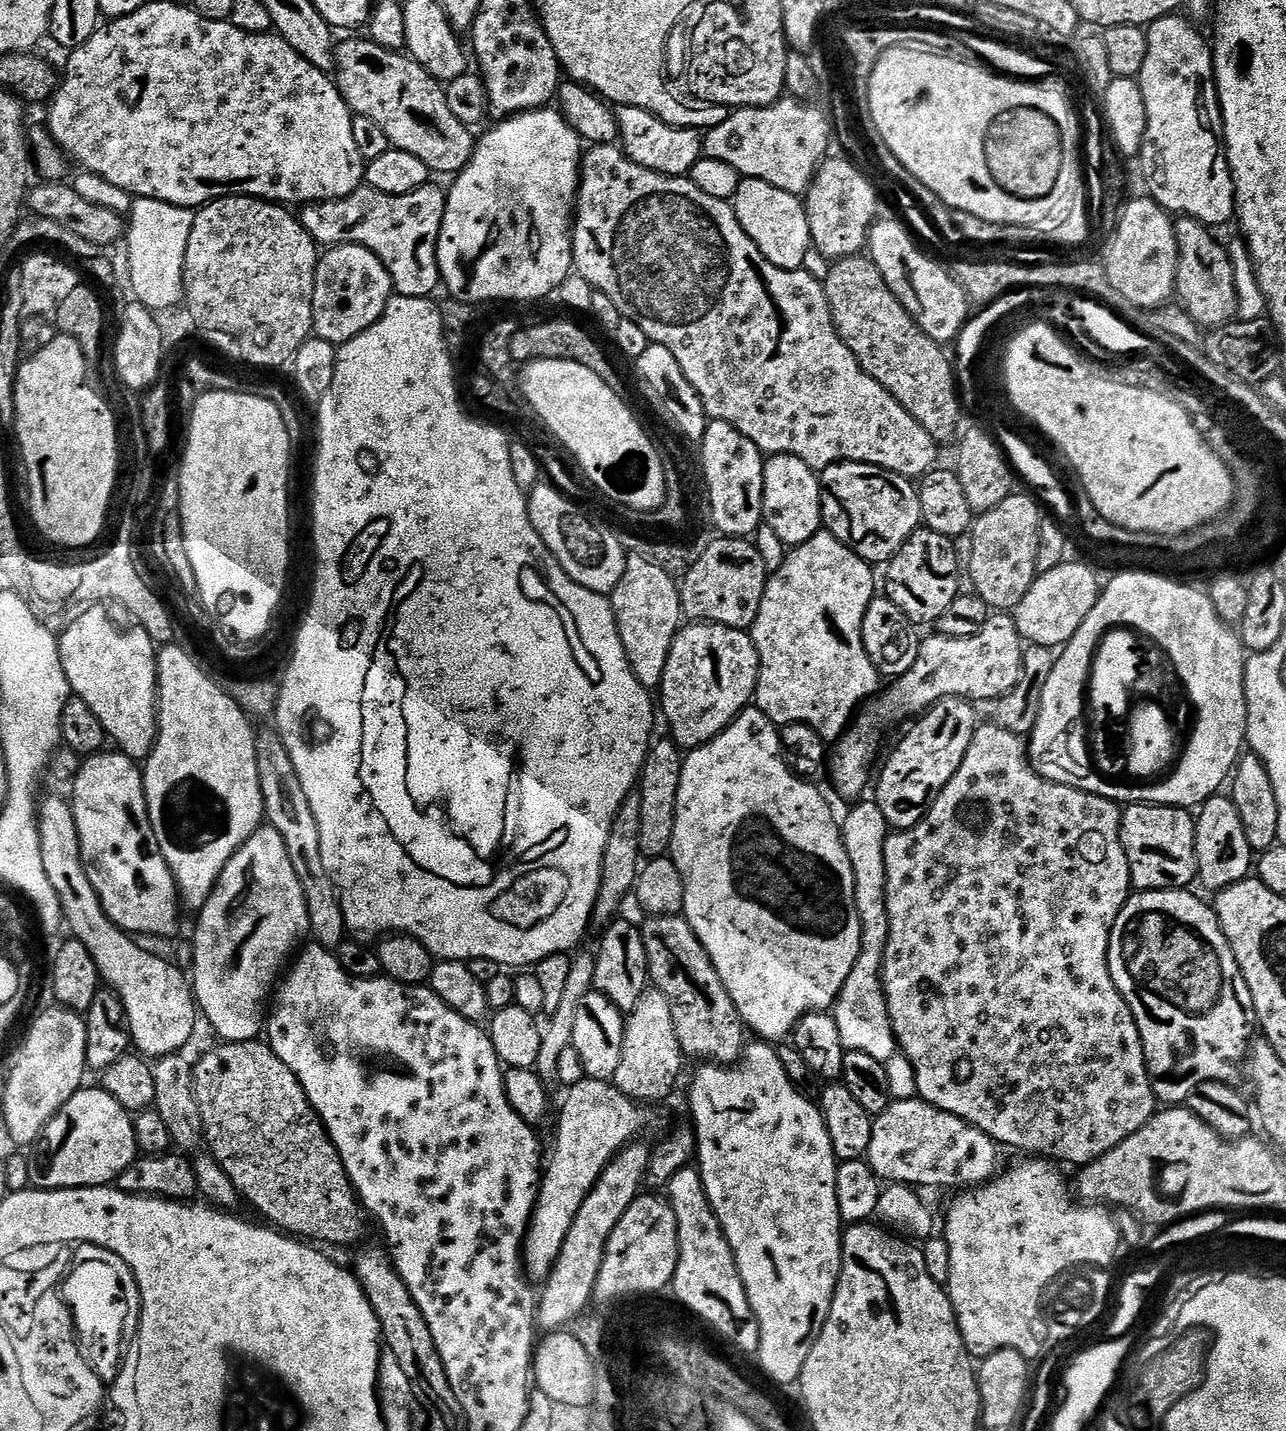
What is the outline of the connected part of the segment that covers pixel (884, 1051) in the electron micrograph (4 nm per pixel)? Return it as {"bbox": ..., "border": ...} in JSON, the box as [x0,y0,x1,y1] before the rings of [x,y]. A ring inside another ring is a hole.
{"bbox":[834,802,898,1062],"border":[[[875,802],[857,803],[842,820],[842,835],[846,854],[852,863],[856,879],[856,905],[860,911],[860,922],[864,925],[864,947],[860,949],[860,960],[853,970],[834,1005],[834,1015],[838,1022],[838,1034],[849,1052],[870,1054],[887,1062],[898,1054],[896,1031],[888,1009],[888,995],[884,992],[884,958],[888,946],[888,870],[886,868],[886,846],[890,835],[890,826],[886,814],[882,814],[880,805]]]}

